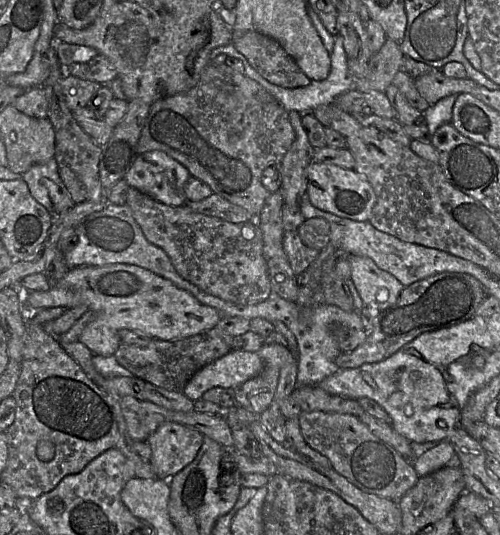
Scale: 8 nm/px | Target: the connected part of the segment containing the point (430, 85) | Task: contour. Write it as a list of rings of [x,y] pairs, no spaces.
[[[440,69],[420,76],[414,81],[419,94],[430,104],[433,105],[440,99],[460,93],[470,93],[480,85],[469,78],[456,79],[446,77]]]

